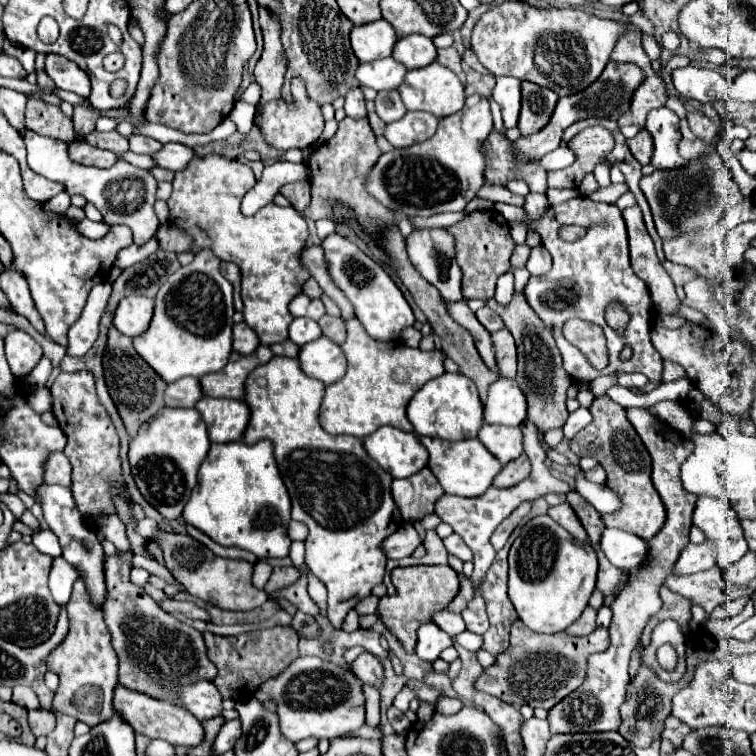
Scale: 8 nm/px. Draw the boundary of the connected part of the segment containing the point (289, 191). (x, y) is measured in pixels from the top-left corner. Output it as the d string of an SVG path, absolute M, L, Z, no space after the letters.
M293 182L293 184L285 184L285 188L281 188L281 194L293 204L293 208L297 212L303 212L309 202L311 202L311 192L309 192L309 182Z

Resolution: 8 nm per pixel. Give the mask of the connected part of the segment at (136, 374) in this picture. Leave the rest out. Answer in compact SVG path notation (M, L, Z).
M109 328L107 334L107 348L103 356L103 372L105 372L105 382L107 390L117 404L117 412L123 420L123 426L129 436L135 436L139 426L147 420L151 420L165 404L163 404L163 392L165 392L165 382L143 362L143 358L133 350L131 338L123 336L117 328Z

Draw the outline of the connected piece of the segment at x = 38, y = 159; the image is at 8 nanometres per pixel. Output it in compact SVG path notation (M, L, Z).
M21 130L21 136L27 146L27 162L29 168L49 180L65 184L69 194L83 194L89 202L95 204L95 208L103 214L103 220L111 226L125 224L133 230L133 242L145 244L151 240L159 228L159 220L153 212L155 204L155 190L157 182L155 178L141 168L131 166L129 162L119 160L115 166L101 170L95 166L83 166L79 162L73 162L67 154L67 144L61 140L39 136L31 130Z

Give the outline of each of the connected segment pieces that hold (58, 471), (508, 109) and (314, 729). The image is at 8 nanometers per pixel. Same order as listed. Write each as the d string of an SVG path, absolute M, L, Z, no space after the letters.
M51 452L45 462L45 482L71 486L71 464L63 452Z
M513 76L497 78L497 86L493 88L493 98L501 106L505 128L517 126L519 108L521 108L521 82Z
M305 656L297 658L289 666L289 676L295 680L285 680L279 698L279 726L285 738L299 742L303 738L337 738L351 730L357 730L365 722L365 696L361 690L361 680L327 660Z

